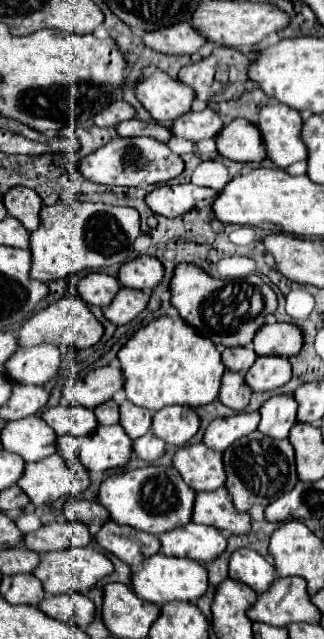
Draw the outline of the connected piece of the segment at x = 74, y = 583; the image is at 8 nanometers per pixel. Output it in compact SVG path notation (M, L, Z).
M68 548L62 552L48 552L42 556L40 566L32 572L44 586L46 594L66 594L66 592L82 592L88 594L102 578L114 572L114 564L108 556L98 552L96 548Z

